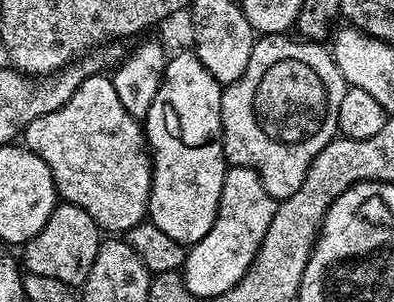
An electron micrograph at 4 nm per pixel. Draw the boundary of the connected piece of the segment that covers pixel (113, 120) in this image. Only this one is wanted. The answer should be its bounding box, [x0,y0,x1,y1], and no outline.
[22,76,152,235]

